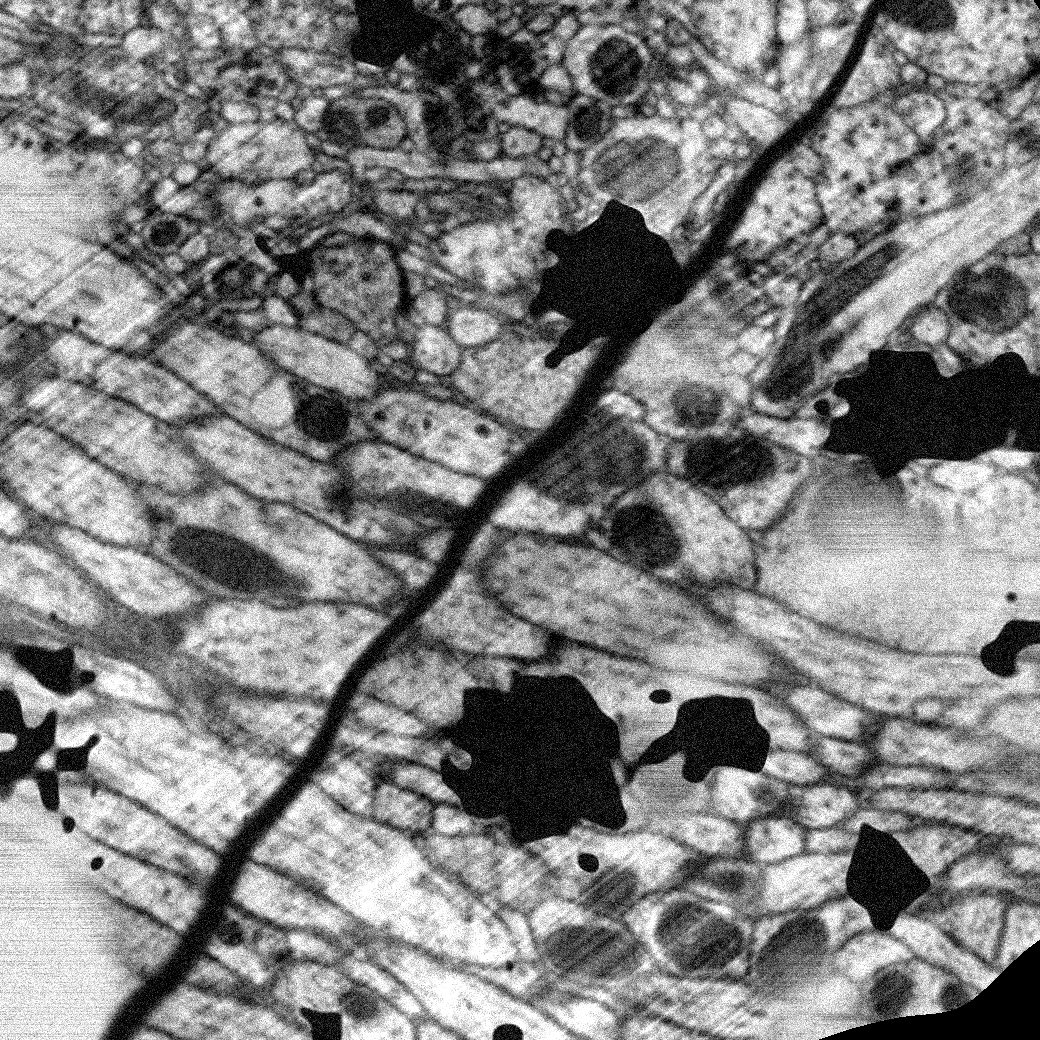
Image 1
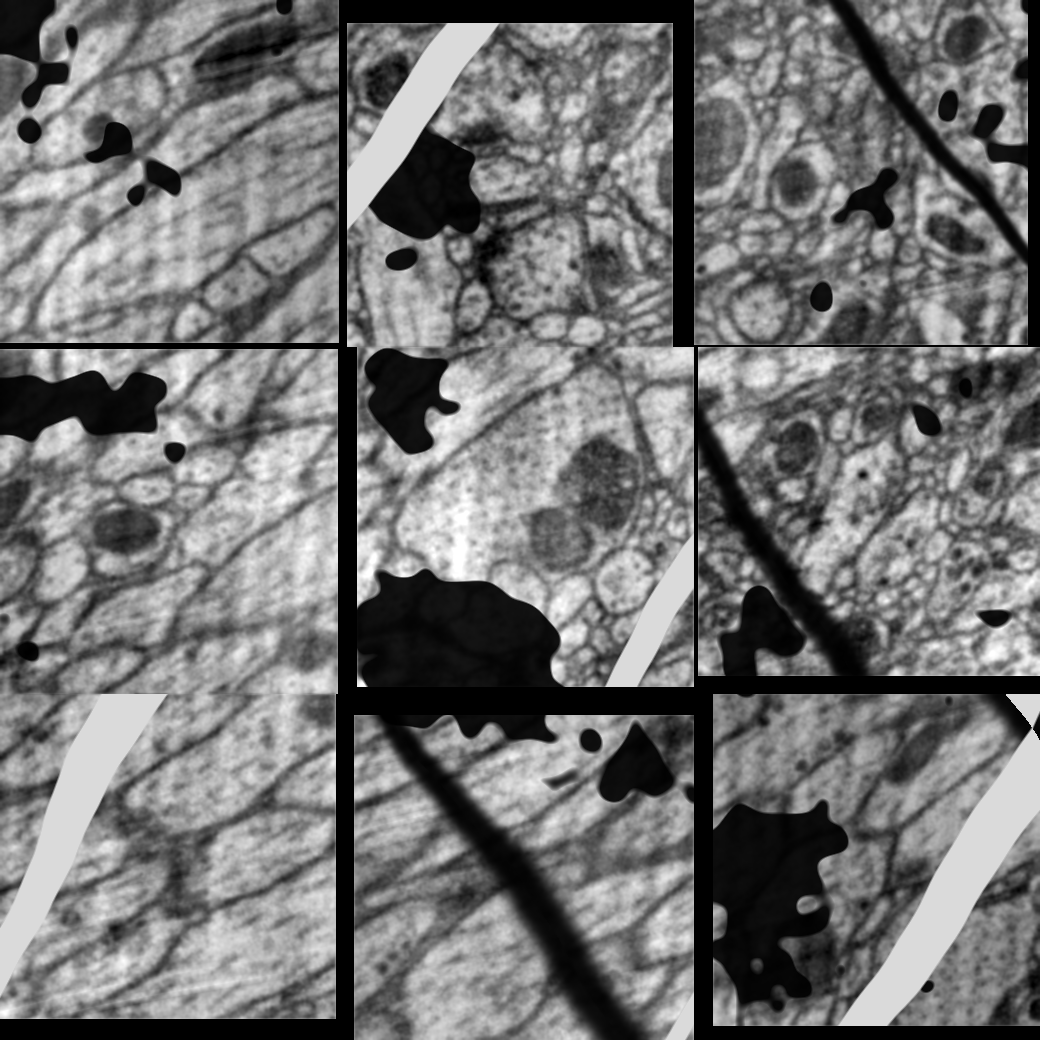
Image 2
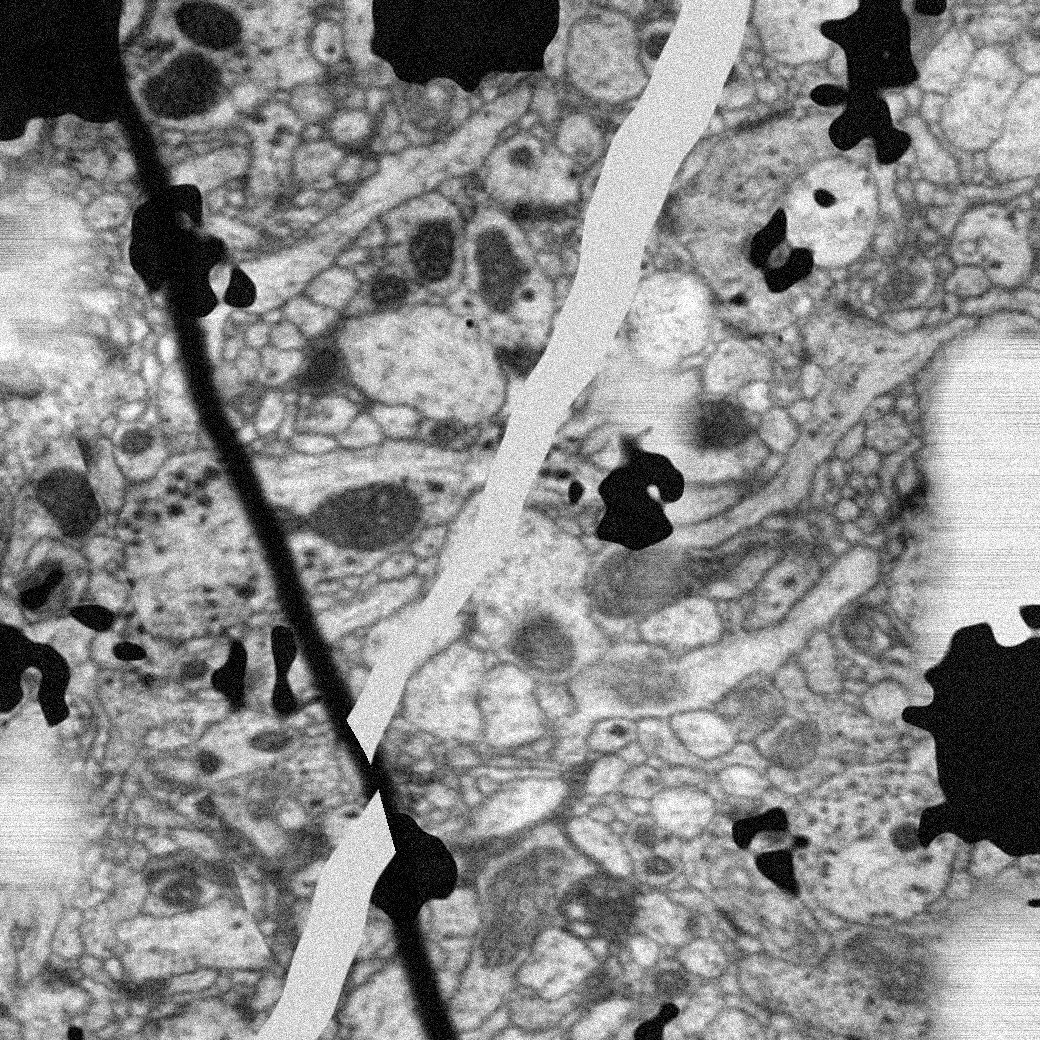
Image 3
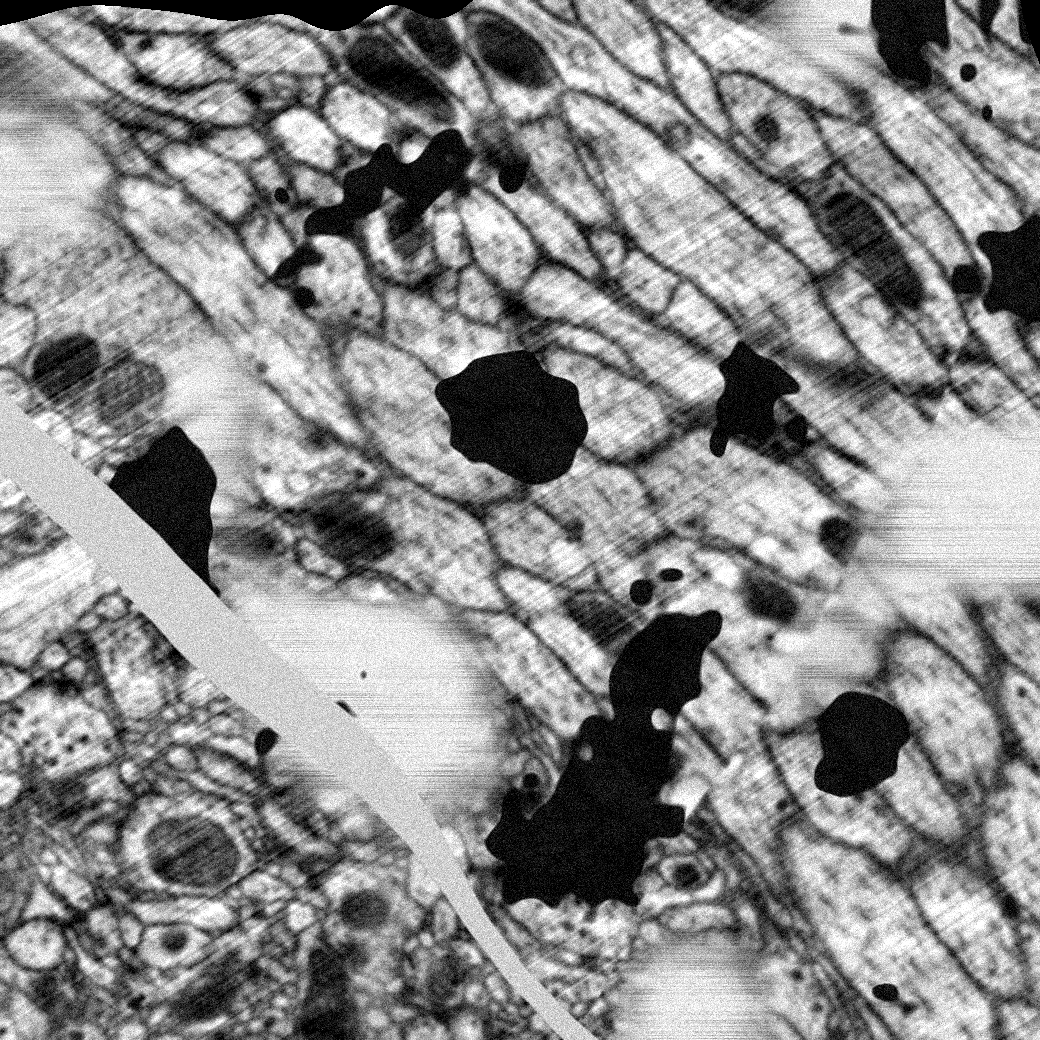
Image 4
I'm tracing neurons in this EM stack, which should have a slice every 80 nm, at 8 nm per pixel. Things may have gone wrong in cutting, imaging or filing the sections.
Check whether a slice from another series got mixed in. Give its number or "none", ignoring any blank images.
3

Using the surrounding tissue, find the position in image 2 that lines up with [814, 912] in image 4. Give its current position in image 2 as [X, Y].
[229, 994]

